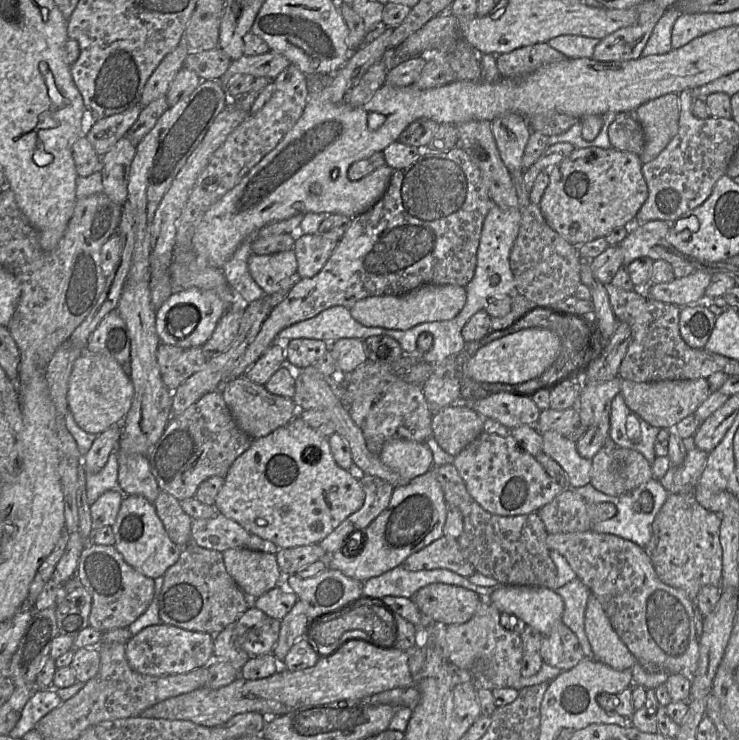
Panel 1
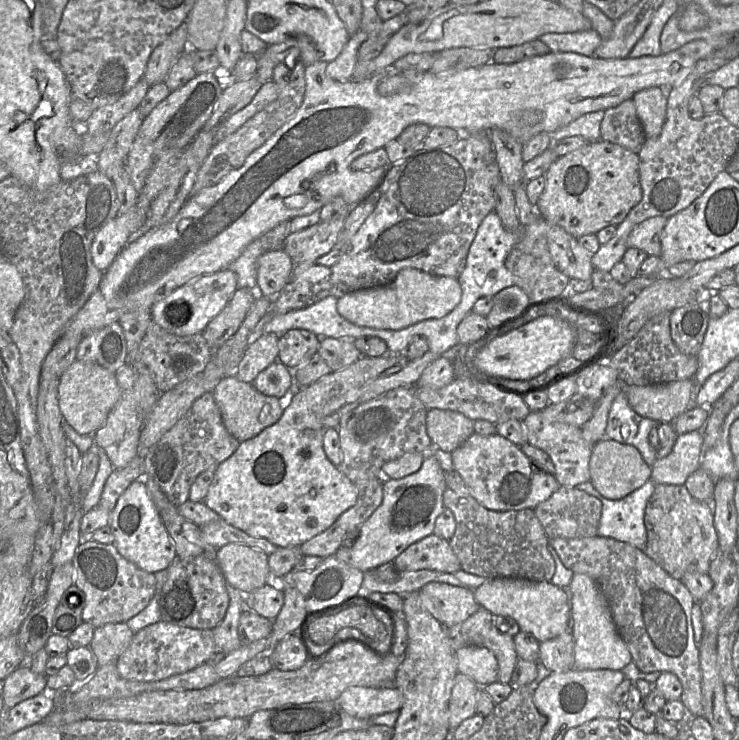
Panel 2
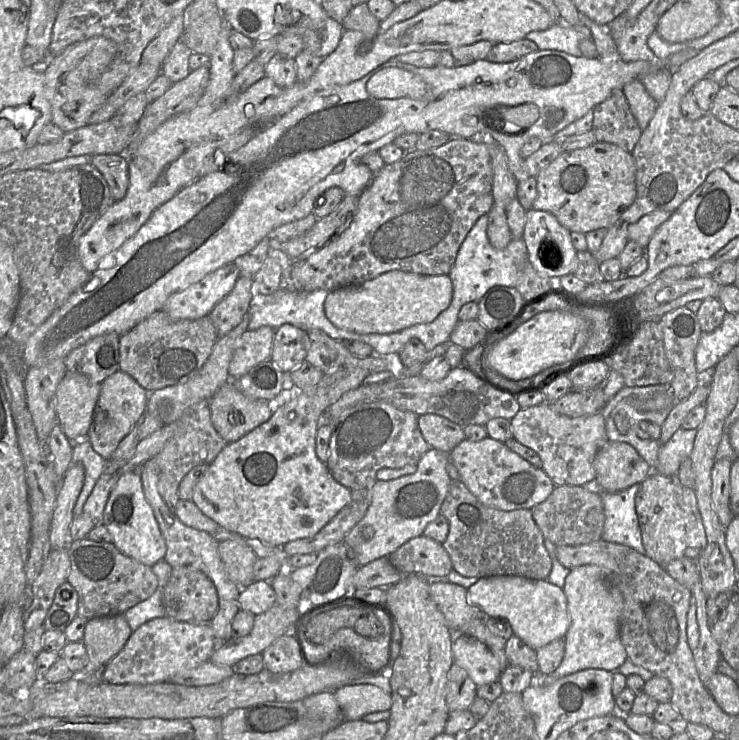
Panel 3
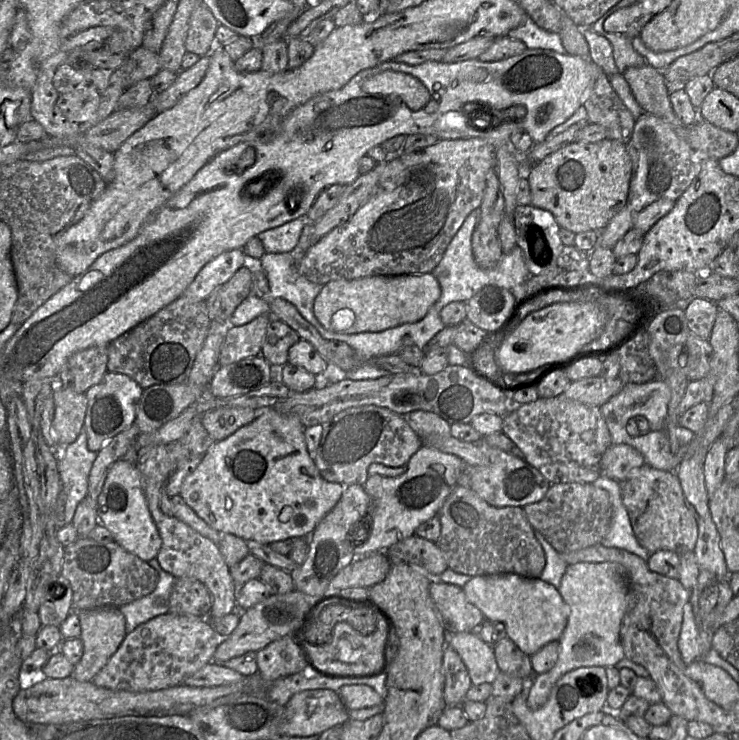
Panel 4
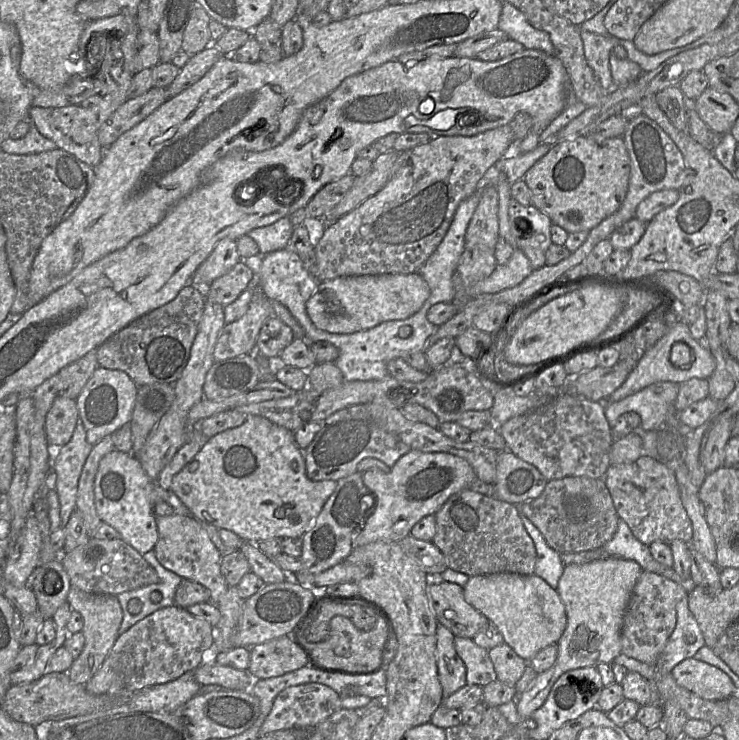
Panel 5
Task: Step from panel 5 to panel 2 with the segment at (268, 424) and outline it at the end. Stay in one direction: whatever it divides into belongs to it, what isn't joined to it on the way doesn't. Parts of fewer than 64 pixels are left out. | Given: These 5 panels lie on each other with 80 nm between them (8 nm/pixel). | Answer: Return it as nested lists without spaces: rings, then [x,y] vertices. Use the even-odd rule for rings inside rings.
[[[404,354],[381,357],[361,357],[341,370],[321,377],[294,395],[281,418],[260,434],[241,442],[237,450],[216,469],[213,482],[203,503],[227,524],[254,538],[263,538],[278,548],[300,547],[303,543],[329,528],[338,517],[355,505],[357,487],[327,458],[323,450],[322,409],[351,390],[380,378],[386,369],[399,365],[404,368],[410,360]]]

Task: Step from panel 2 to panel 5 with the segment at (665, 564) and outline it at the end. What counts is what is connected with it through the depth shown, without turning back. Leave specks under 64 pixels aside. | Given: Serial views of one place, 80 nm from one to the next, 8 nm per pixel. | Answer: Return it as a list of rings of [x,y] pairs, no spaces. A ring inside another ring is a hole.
[[[643,454],[636,461],[610,465],[603,477],[619,519],[625,521],[633,535],[649,546],[655,541],[681,540],[690,544],[693,527],[680,496],[679,485],[671,465]]]

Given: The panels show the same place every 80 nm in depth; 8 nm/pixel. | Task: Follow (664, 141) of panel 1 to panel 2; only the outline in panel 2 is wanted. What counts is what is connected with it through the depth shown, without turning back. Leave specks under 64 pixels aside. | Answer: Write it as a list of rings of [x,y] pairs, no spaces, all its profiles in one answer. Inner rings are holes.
[[[653,87],[637,92],[632,100],[646,139],[659,137],[666,120],[668,96]]]

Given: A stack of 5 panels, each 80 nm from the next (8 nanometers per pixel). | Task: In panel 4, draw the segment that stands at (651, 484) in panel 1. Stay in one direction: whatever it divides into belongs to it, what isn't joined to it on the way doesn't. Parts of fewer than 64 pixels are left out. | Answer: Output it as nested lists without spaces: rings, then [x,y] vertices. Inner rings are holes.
[[[600,476],[593,484],[608,492],[612,506],[610,530],[601,543],[605,547],[626,550],[648,561],[651,553],[638,542],[633,532],[627,510],[622,501],[620,482]]]

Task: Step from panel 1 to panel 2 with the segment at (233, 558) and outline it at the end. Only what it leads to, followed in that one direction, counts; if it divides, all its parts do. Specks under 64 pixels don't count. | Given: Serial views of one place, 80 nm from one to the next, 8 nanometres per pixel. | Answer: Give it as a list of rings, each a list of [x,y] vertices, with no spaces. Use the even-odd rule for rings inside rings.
[[[242,544],[218,548],[216,561],[226,582],[243,595],[261,588],[270,577],[268,555]]]

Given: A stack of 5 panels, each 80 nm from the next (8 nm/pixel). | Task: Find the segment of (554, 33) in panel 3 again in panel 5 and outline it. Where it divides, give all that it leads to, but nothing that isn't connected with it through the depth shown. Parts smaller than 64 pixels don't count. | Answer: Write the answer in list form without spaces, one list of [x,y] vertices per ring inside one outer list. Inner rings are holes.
[[[503,2],[497,29],[506,33],[508,39],[521,43],[524,49],[555,53],[549,34],[534,28],[525,14],[508,2]]]

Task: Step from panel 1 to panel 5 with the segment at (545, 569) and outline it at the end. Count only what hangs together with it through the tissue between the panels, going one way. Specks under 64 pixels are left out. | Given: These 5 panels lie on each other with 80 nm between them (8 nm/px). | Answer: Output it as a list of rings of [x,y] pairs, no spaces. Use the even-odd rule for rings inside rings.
[[[470,489],[451,495],[434,514],[436,532],[432,543],[443,554],[447,567],[470,577],[497,573],[534,574],[537,554],[534,542],[527,533],[514,504],[485,496]]]

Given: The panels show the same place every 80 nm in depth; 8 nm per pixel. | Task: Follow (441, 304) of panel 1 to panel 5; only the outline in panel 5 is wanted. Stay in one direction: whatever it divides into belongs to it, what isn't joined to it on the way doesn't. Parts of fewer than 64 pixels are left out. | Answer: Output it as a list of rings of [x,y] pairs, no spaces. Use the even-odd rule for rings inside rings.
[[[418,273],[338,277],[319,282],[306,303],[314,325],[334,334],[350,334],[392,320],[403,320],[417,313],[430,296],[430,288]]]

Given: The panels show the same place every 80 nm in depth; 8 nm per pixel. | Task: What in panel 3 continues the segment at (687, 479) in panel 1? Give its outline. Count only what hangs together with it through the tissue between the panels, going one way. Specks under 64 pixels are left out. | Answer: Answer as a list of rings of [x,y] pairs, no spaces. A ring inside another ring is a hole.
[[[679,428],[662,445],[655,472],[666,476],[677,475],[681,463],[690,458],[696,434],[696,429]]]

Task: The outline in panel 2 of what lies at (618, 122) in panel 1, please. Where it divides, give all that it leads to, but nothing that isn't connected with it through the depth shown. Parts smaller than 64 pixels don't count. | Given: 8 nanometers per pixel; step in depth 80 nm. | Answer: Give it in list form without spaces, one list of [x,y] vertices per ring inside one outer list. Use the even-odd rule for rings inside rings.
[[[632,99],[604,111],[600,133],[602,141],[638,154],[646,137]]]

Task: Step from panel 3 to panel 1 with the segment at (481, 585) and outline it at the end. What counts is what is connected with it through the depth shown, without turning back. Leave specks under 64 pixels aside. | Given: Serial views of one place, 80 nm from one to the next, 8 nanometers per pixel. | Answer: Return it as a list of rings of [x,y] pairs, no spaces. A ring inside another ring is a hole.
[[[500,584],[490,594],[488,601],[501,613],[517,616],[543,636],[562,621],[564,601],[548,587]]]

